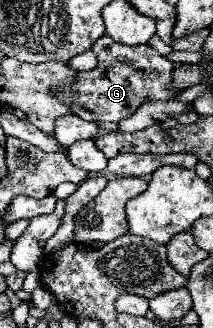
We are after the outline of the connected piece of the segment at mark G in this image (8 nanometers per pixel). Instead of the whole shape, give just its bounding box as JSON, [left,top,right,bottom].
[56,36,176,122]

